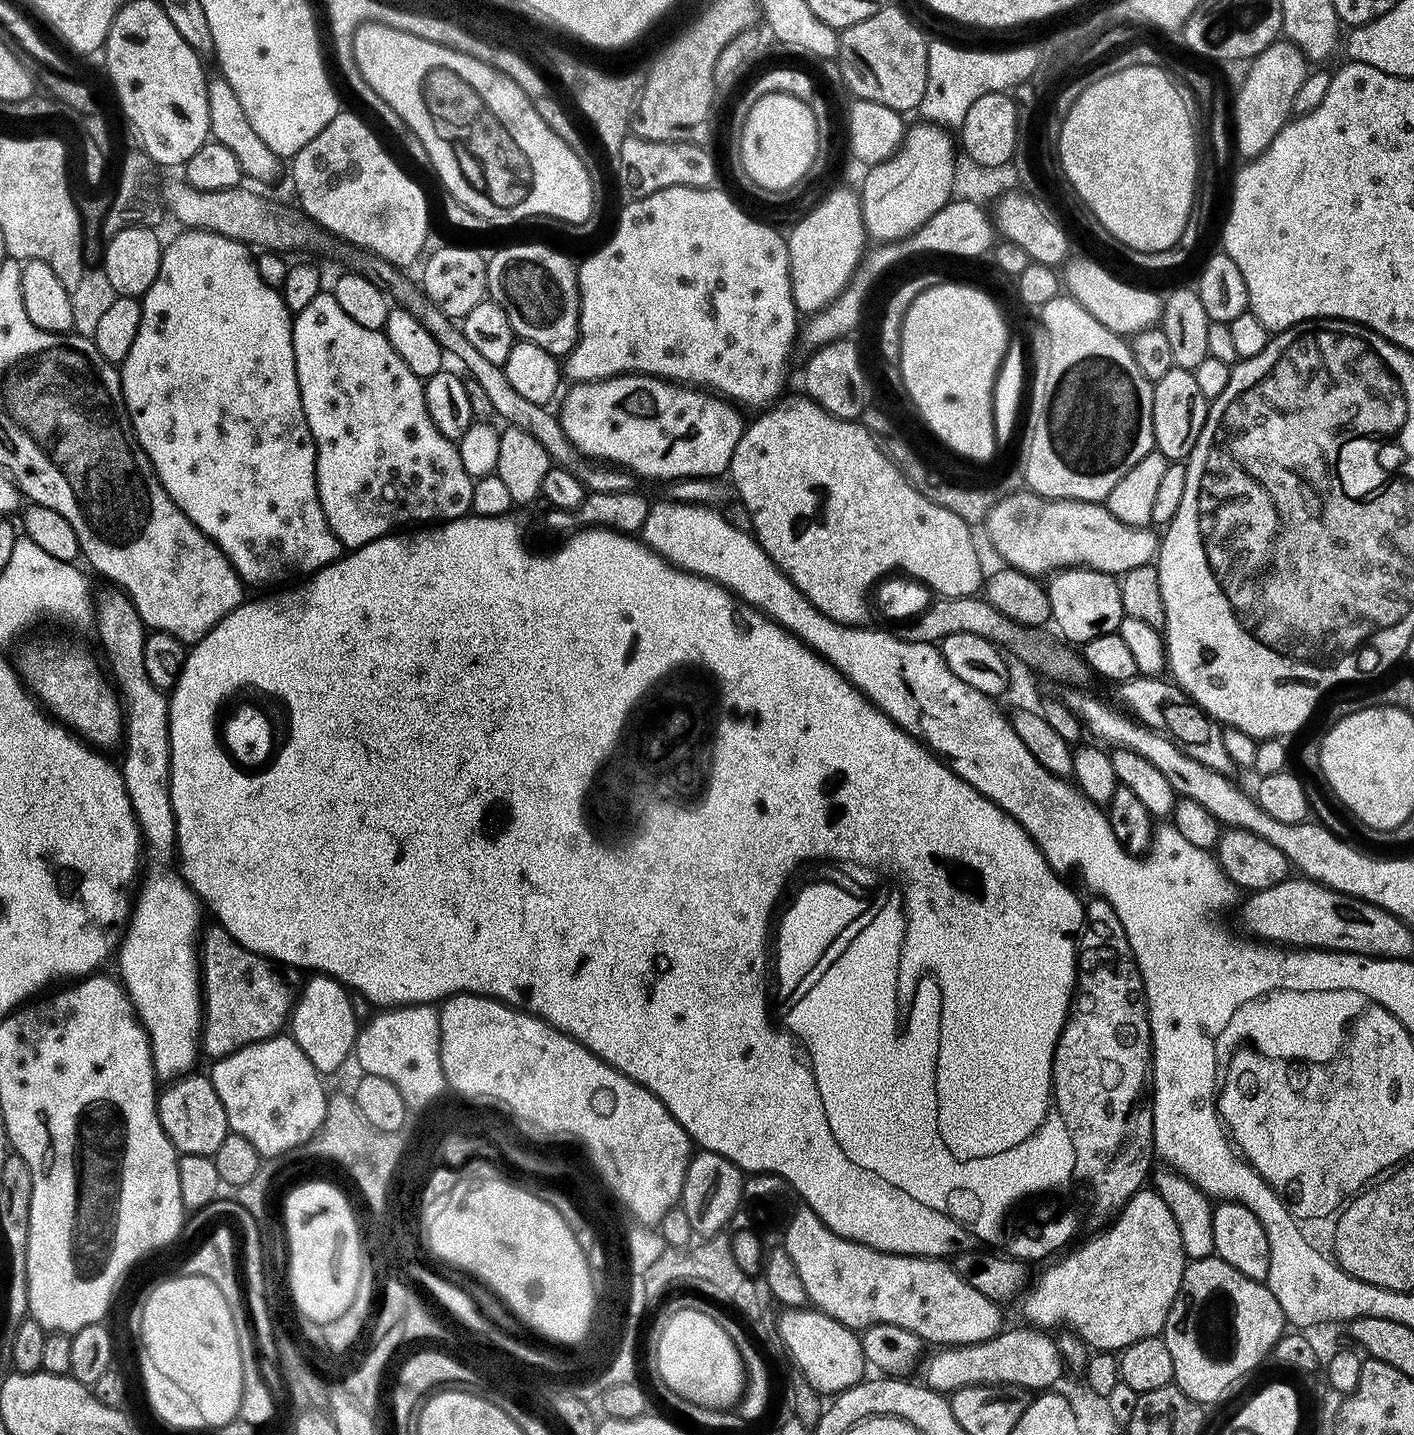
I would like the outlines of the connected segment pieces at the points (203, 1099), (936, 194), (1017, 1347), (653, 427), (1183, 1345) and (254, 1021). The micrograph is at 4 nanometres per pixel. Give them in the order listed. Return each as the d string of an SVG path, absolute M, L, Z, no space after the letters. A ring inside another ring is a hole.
M189 1074L173 1081L168 1089L159 1093L156 1109L164 1127L164 1133L180 1154L202 1154L213 1156L222 1146L230 1131L226 1110L214 1090L211 1079L207 1076Z
M919 123L905 131L904 141L890 159L865 171L867 174L858 188L865 233L876 242L897 243L909 238L953 199L957 145L954 140L952 145L949 133L938 124Z
M1035 1326L1002 1330L994 1338L977 1344L950 1348L941 1347L923 1361L923 1383L936 1392L951 1394L966 1386L995 1384L1025 1390L1048 1390L1066 1369L1055 1339Z
M635 374L630 376L612 376L609 380L586 380L583 382L576 382L571 385L572 389L568 393L563 393L562 399L559 401L558 419L560 426L566 438L570 438L570 442L578 451L587 456L589 460L599 460L615 464L622 468L627 468L633 476L643 478L645 476L648 480L664 480L663 482L671 482L673 480L681 480L682 478L690 478L691 476L710 476L713 478L720 478L731 469L732 455L738 446L738 442L742 438L746 427L746 420L740 417L741 409L737 405L715 395L709 394L707 391L701 390L695 386L687 384L677 384L670 380L661 380L659 376L637 376Z
M1213 1254L1201 1260L1188 1260L1184 1266L1182 1282L1178 1294L1168 1311L1164 1323L1162 1339L1166 1342L1166 1350L1170 1350L1170 1358L1174 1362L1172 1379L1177 1388L1181 1388L1190 1399L1197 1404L1211 1406L1215 1400L1224 1396L1224 1391L1235 1380L1252 1372L1265 1359L1272 1355L1272 1347L1286 1331L1286 1321L1282 1306L1278 1306L1278 1298L1269 1290L1267 1283L1246 1278L1234 1266Z
M219 926L202 932L202 1052L213 1061L285 1031L298 997L297 973L246 950Z

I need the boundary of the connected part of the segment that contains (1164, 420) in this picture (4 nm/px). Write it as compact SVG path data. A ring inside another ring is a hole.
M1173 367L1158 378L1152 385L1152 421L1154 422L1155 451L1160 452L1170 462L1187 461L1194 450L1194 442L1198 442L1198 434L1202 434L1202 426L1206 422L1206 414L1210 401L1202 394L1198 387L1195 371Z

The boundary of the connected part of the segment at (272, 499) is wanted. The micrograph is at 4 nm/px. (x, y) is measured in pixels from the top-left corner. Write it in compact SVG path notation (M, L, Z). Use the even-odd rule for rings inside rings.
M180 230L177 233L169 244L167 241L163 245L158 278L154 278L150 290L142 297L142 322L138 322L134 346L130 346L130 354L126 354L123 364L118 368L120 389L124 395L124 405L128 407L128 417L132 420L132 431L136 434L136 441L144 447L144 452L150 458L166 494L170 494L178 510L182 510L182 514L186 514L186 518L194 522L197 530L206 534L220 547L222 554L226 554L232 569L240 575L245 585L276 584L279 580L292 582L295 581L292 580L295 576L307 578L319 568L340 559L342 545L330 530L326 514L322 510L322 502L318 498L316 443L306 422L302 394L298 386L292 341L293 313L284 305L279 291L262 282L262 274L258 274L258 266L249 245L213 232Z

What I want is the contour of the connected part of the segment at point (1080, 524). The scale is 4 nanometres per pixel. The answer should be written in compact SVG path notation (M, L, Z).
M1023 490L1002 498L989 510L986 535L1001 561L1029 576L1040 578L1067 567L1085 567L1121 576L1137 566L1151 563L1159 553L1159 535L1146 526L1128 525L1114 518L1107 505L1085 500L1048 500L1031 490Z

